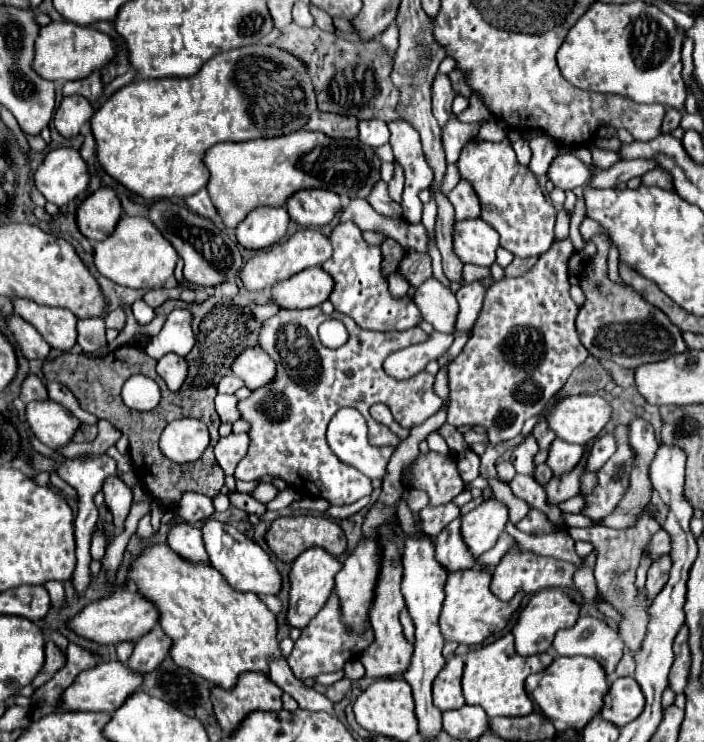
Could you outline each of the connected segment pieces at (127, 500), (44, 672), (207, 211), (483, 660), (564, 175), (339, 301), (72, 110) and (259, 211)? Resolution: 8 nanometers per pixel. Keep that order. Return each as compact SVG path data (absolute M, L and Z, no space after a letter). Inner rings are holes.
M108 478L104 482L104 506L110 510L116 528L124 528L124 520L132 506L132 490L120 478Z
M46 642L46 662L44 662L40 674L34 678L32 686L38 688L38 686L46 684L52 678L52 674L56 674L56 670L64 668L64 662L66 662L66 652L62 648L58 648L54 642Z
M202 188L200 192L188 196L188 198L186 198L186 206L188 206L194 214L200 214L200 216L210 218L210 220L216 218L216 210L214 210L214 206L212 206L212 202L210 202L210 196L208 196L206 188Z
M506 634L498 638L492 644L486 644L478 650L472 650L466 654L466 666L464 666L464 678L462 678L462 690L466 704L470 706L480 706L484 712L494 718L494 716L526 716L534 712L532 702L528 700L524 692L524 680L534 674L544 670L554 658L544 652L536 656L520 656L514 650L514 636Z
M572 152L560 154L552 160L548 168L548 180L560 190L574 190L590 178L590 168L578 160Z
M353 222L336 226L330 234L334 254L322 264L322 270L334 278L334 290L330 302L334 310L350 316L364 330L408 330L422 322L420 310L414 306L412 296L394 298L388 288L388 278L382 274L382 252L380 246L366 244L362 231Z
M76 94L66 96L56 108L54 126L62 136L70 138L82 130L82 124L88 122L92 114L94 114L94 108L84 96L76 96Z
M256 208L236 228L236 238L244 248L262 250L284 238L290 216L286 208Z

